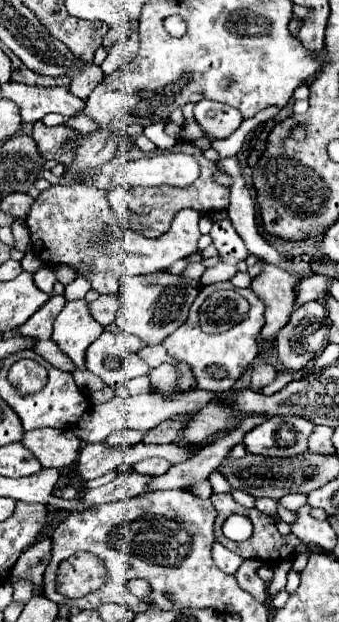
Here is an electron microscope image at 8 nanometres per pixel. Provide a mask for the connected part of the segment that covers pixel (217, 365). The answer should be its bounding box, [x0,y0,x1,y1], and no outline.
[162,281,266,393]

